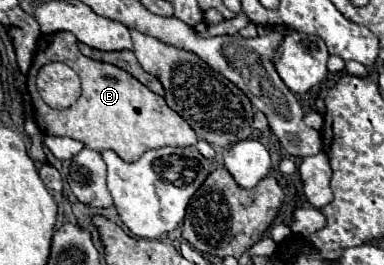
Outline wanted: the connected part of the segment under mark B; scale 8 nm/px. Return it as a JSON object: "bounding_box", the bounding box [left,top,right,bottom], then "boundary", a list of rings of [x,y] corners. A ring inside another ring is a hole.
{"bounding_box":[27,31,197,163],"boundary":[[[59,31],[39,37],[35,57],[27,73],[27,91],[33,105],[33,121],[39,131],[45,133],[47,129],[47,135],[65,135],[83,141],[93,151],[113,149],[127,163],[137,161],[149,149],[159,149],[165,145],[191,147],[197,143],[195,131],[187,125],[183,117],[167,107],[163,97],[149,91],[127,71],[81,55],[73,33]],[[47,61],[65,61],[81,77],[81,99],[75,105],[67,109],[53,109],[47,103],[39,101],[35,77],[39,67]]]}

